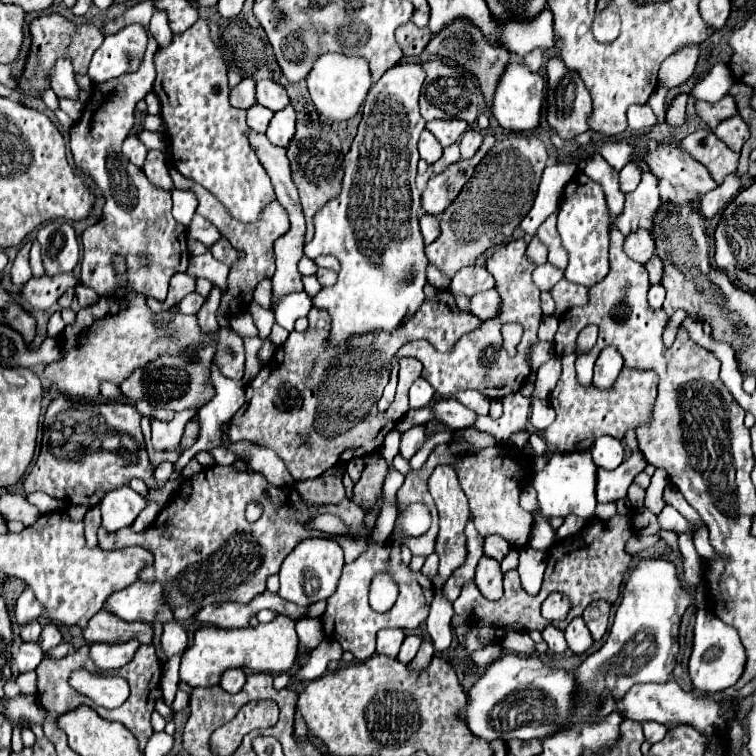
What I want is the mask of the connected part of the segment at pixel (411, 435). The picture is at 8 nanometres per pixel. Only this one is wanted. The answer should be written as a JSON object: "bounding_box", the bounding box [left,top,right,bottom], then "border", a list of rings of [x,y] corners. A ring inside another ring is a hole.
{"bounding_box":[399,427,427,461],"border":[[[411,427],[409,431],[405,431],[405,433],[401,435],[399,455],[409,461],[409,459],[421,449],[421,445],[425,443],[425,437],[427,437],[425,427]]]}

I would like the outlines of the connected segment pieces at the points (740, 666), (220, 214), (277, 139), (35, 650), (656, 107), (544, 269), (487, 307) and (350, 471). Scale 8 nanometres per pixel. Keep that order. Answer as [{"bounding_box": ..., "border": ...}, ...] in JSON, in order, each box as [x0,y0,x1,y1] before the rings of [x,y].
[{"bounding_box":[689,609,745,691],"border":[[[699,609],[695,623],[695,645],[689,659],[689,675],[693,685],[701,691],[725,691],[739,681],[745,669],[745,661],[745,647],[741,645],[737,631],[721,623],[721,619],[711,615],[707,609]]]},{"bounding_box":[169,167,291,315],"border":[[[169,167],[169,173],[171,173],[171,179],[173,179],[173,183],[175,183],[177,187],[193,187],[193,191],[195,191],[195,195],[197,195],[197,199],[199,199],[197,213],[203,215],[205,219],[209,219],[209,221],[229,239],[229,243],[231,243],[237,251],[243,253],[243,257],[231,265],[229,281],[227,281],[227,283],[229,283],[229,289],[227,289],[227,293],[221,297],[221,307],[219,307],[219,309],[221,309],[223,313],[229,313],[229,315],[235,315],[235,313],[245,311],[245,309],[249,307],[251,299],[253,299],[253,289],[257,287],[257,283],[263,281],[263,279],[271,279],[273,273],[275,273],[273,243],[275,243],[275,239],[279,239],[281,235],[285,235],[285,233],[289,231],[289,227],[291,227],[291,225],[289,225],[287,211],[283,211],[283,207],[281,207],[277,201],[273,201],[273,203],[269,203],[269,205],[261,211],[261,215],[259,215],[259,219],[257,219],[255,223],[241,223],[241,221],[237,221],[235,217],[231,217],[231,215],[227,213],[225,205],[223,205],[219,199],[215,199],[205,187],[193,185],[189,179],[183,179],[183,177],[175,171],[175,167]]]},{"bounding_box":[267,105,295,147],"border":[[[291,105],[277,111],[267,127],[267,139],[277,147],[287,147],[291,143],[291,135],[295,133],[295,111]]]},{"bounding_box":[15,643,45,673],"border":[[[23,643],[23,645],[19,647],[19,655],[17,655],[17,659],[15,659],[19,673],[33,671],[33,669],[43,661],[43,657],[45,657],[45,655],[43,655],[39,643]]]},{"bounding_box":[648,86,669,124],"border":[[[657,86],[657,89],[651,94],[648,104],[653,109],[658,118],[658,124],[665,122],[665,102],[669,89],[664,86]]]},{"bounding_box":[533,263,563,291],"border":[[[543,263],[543,265],[539,265],[539,267],[535,269],[533,277],[535,277],[535,285],[537,285],[541,291],[549,291],[555,283],[559,283],[559,281],[563,279],[563,271],[557,269],[557,267],[551,265],[551,263]]]},{"bounding_box":[469,289,499,321],"border":[[[495,289],[475,293],[469,297],[469,313],[479,317],[481,321],[491,319],[491,315],[495,315],[495,311],[499,311],[499,293]]]},{"bounding_box":[347,458,364,483],"border":[[[354,458],[347,463],[347,474],[351,477],[354,483],[361,477],[364,466],[362,458]]]}]

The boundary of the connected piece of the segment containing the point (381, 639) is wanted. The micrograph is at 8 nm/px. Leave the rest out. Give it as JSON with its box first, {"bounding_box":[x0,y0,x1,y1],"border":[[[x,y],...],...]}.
{"bounding_box":[377,629,405,657],"border":[[[383,629],[377,635],[377,653],[387,655],[387,657],[397,657],[399,647],[405,639],[403,629]]]}

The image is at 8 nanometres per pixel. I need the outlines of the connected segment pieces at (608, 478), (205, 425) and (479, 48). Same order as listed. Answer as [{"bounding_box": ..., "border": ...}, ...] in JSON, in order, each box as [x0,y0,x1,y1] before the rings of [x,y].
[{"bounding_box":[597,451,647,503],"border":[[[635,451],[617,469],[613,469],[613,471],[599,469],[597,501],[599,503],[609,503],[609,501],[617,501],[617,499],[625,497],[627,495],[627,487],[645,469],[645,465],[647,465],[647,461],[643,454]]]},{"bounding_box":[169,363,245,480],"border":[[[215,363],[211,365],[211,379],[215,387],[215,397],[199,409],[199,421],[201,421],[199,439],[191,449],[183,451],[181,459],[175,463],[175,471],[169,480],[175,480],[181,475],[183,468],[195,453],[221,447],[221,441],[219,441],[221,425],[225,421],[231,421],[237,409],[245,403],[245,383],[243,381],[235,381],[235,379],[221,375]]]},{"bounding_box":[427,21,509,105],"border":[[[455,21],[451,23],[451,27],[443,29],[439,35],[435,35],[431,39],[431,43],[427,45],[427,53],[433,53],[433,55],[441,55],[441,57],[447,57],[455,63],[461,63],[467,71],[471,71],[477,79],[479,79],[479,87],[481,87],[481,93],[483,97],[487,99],[487,105],[491,103],[491,95],[495,91],[495,83],[499,81],[499,75],[503,73],[503,67],[507,65],[509,61],[509,53],[497,45],[489,45],[481,31],[465,21]]]}]

